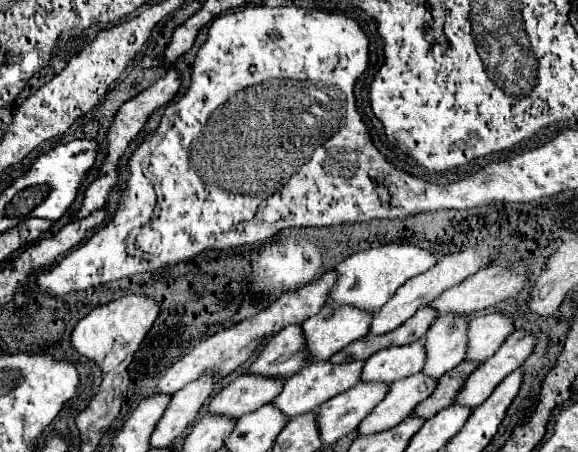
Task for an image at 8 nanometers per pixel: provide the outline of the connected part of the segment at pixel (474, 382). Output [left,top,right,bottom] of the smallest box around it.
[454,331,536,409]

